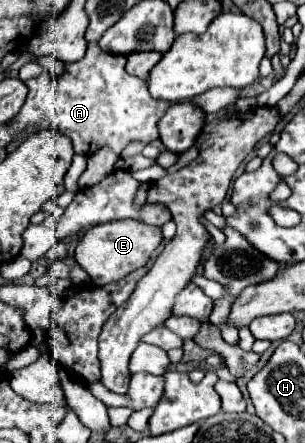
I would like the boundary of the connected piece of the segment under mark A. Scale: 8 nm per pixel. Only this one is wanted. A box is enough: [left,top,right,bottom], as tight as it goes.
[53,42,169,154]

